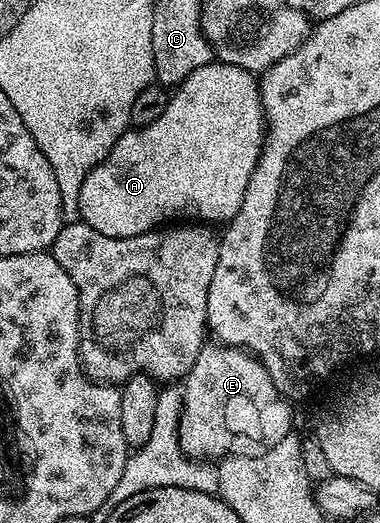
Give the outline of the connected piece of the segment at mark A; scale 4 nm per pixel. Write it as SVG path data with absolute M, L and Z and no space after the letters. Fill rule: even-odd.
M213 59L210 63L198 67L198 71L194 71L178 86L168 98L166 111L162 111L162 115L158 115L158 119L154 119L154 123L129 127L118 139L118 143L114 143L114 147L108 152L106 159L99 161L90 171L90 175L86 175L78 201L78 207L80 208L79 220L90 227L94 227L94 231L98 231L107 237L142 235L143 233L159 230L169 223L179 222L181 219L188 223L216 223L212 221L227 223L231 221L234 215L238 215L238 207L242 207L242 199L246 187L250 183L250 175L254 175L254 167L264 149L265 136L264 108L260 102L260 83L257 74L246 71L242 67L234 67L225 61Z

